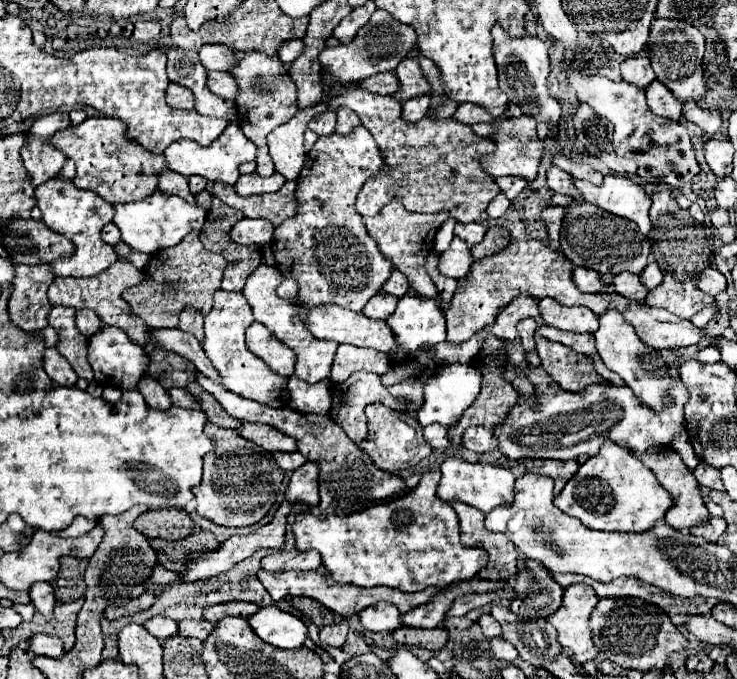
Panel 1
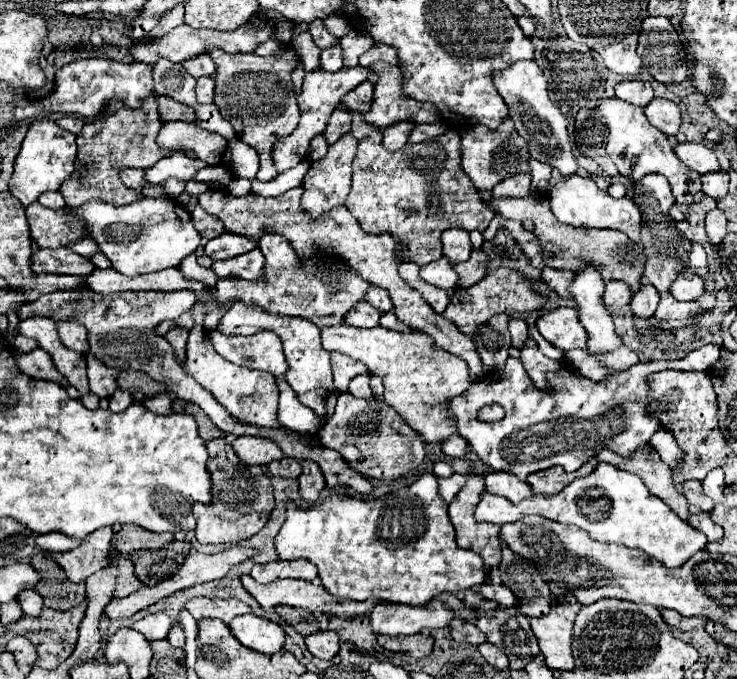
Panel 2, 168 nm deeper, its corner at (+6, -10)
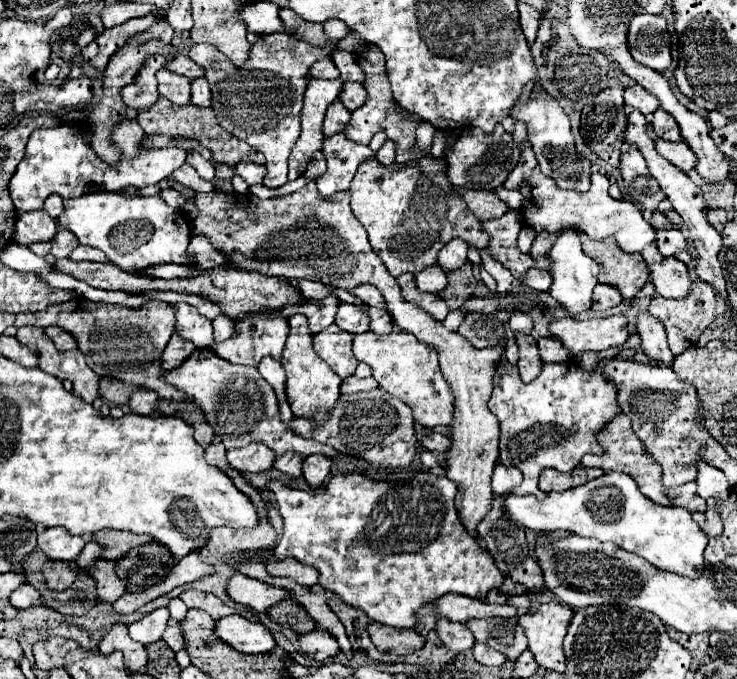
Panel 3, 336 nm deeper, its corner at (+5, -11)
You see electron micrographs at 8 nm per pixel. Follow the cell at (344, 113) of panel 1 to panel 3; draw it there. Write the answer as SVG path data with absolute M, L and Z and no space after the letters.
M335 100L327 108L327 116L325 116L325 124L323 124L325 138L331 138L331 136L343 132L343 128L345 128L345 124L347 124L349 118L351 118L351 112L339 100Z

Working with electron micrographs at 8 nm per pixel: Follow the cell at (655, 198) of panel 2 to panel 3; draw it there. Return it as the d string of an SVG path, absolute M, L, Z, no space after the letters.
M625 146L621 154L621 174L625 182L625 192L631 198L639 200L641 210L655 212L657 204L665 200L663 190L659 188L657 180L649 174L645 158L633 146Z

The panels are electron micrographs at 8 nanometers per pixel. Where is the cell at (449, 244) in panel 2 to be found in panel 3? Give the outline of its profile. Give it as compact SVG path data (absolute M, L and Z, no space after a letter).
M449 240L437 256L437 262L441 268L445 268L445 272L457 270L467 262L467 242L465 240Z

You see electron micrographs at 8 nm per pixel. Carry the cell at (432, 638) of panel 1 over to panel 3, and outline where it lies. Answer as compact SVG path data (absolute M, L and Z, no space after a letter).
M371 622L367 632L379 652L389 652L395 656L413 654L413 652L421 650L425 644L425 638L415 630L387 628L385 624L379 624L379 622Z

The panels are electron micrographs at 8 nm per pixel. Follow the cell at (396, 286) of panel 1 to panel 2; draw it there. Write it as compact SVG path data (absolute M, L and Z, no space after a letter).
M370 285L364 297L366 297L366 301L368 301L372 307L376 307L376 309L378 309L378 311L382 311L382 313L386 313L386 311L390 311L390 309L392 309L390 297L388 297L388 295L386 295L386 291L384 291L384 289L380 289L380 287Z

